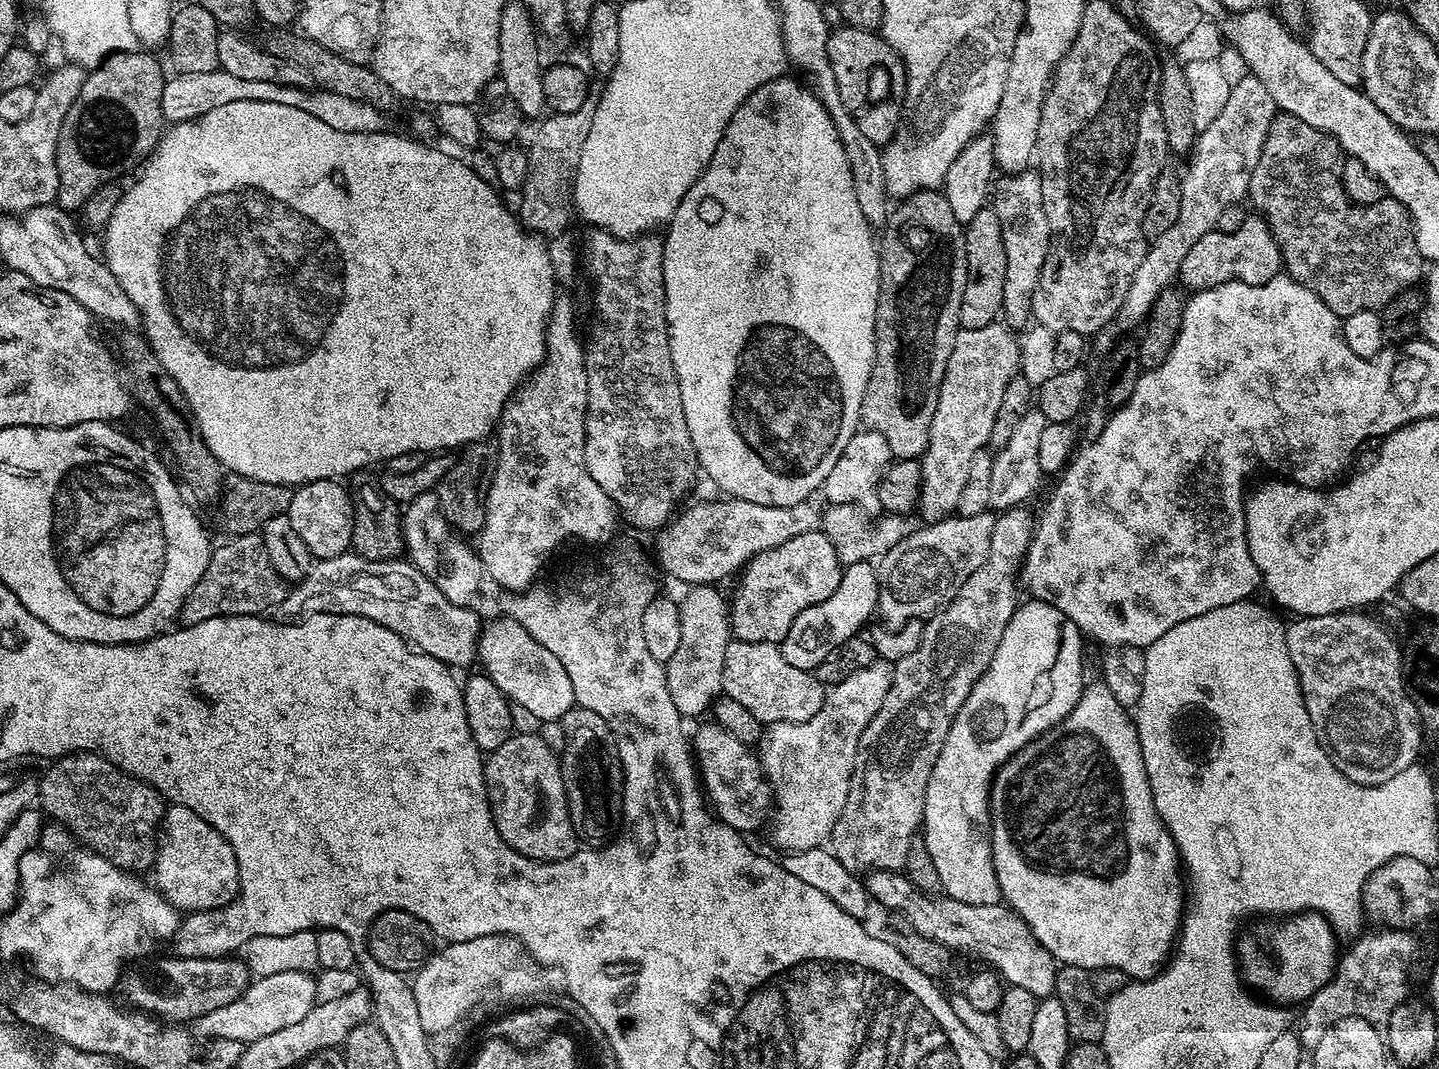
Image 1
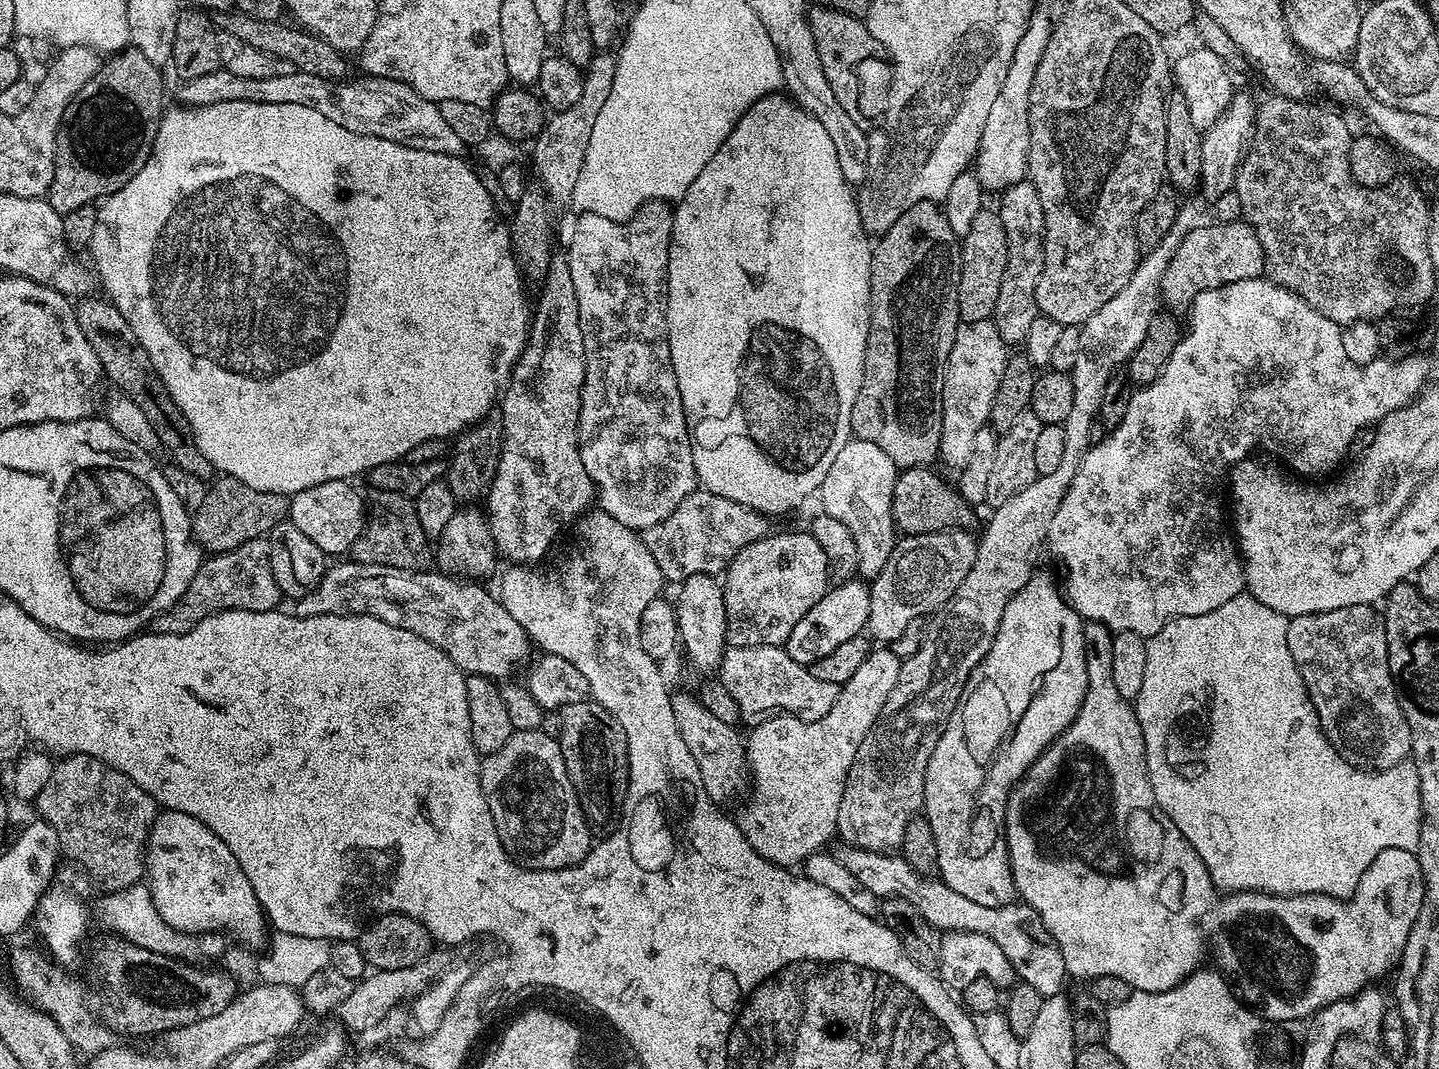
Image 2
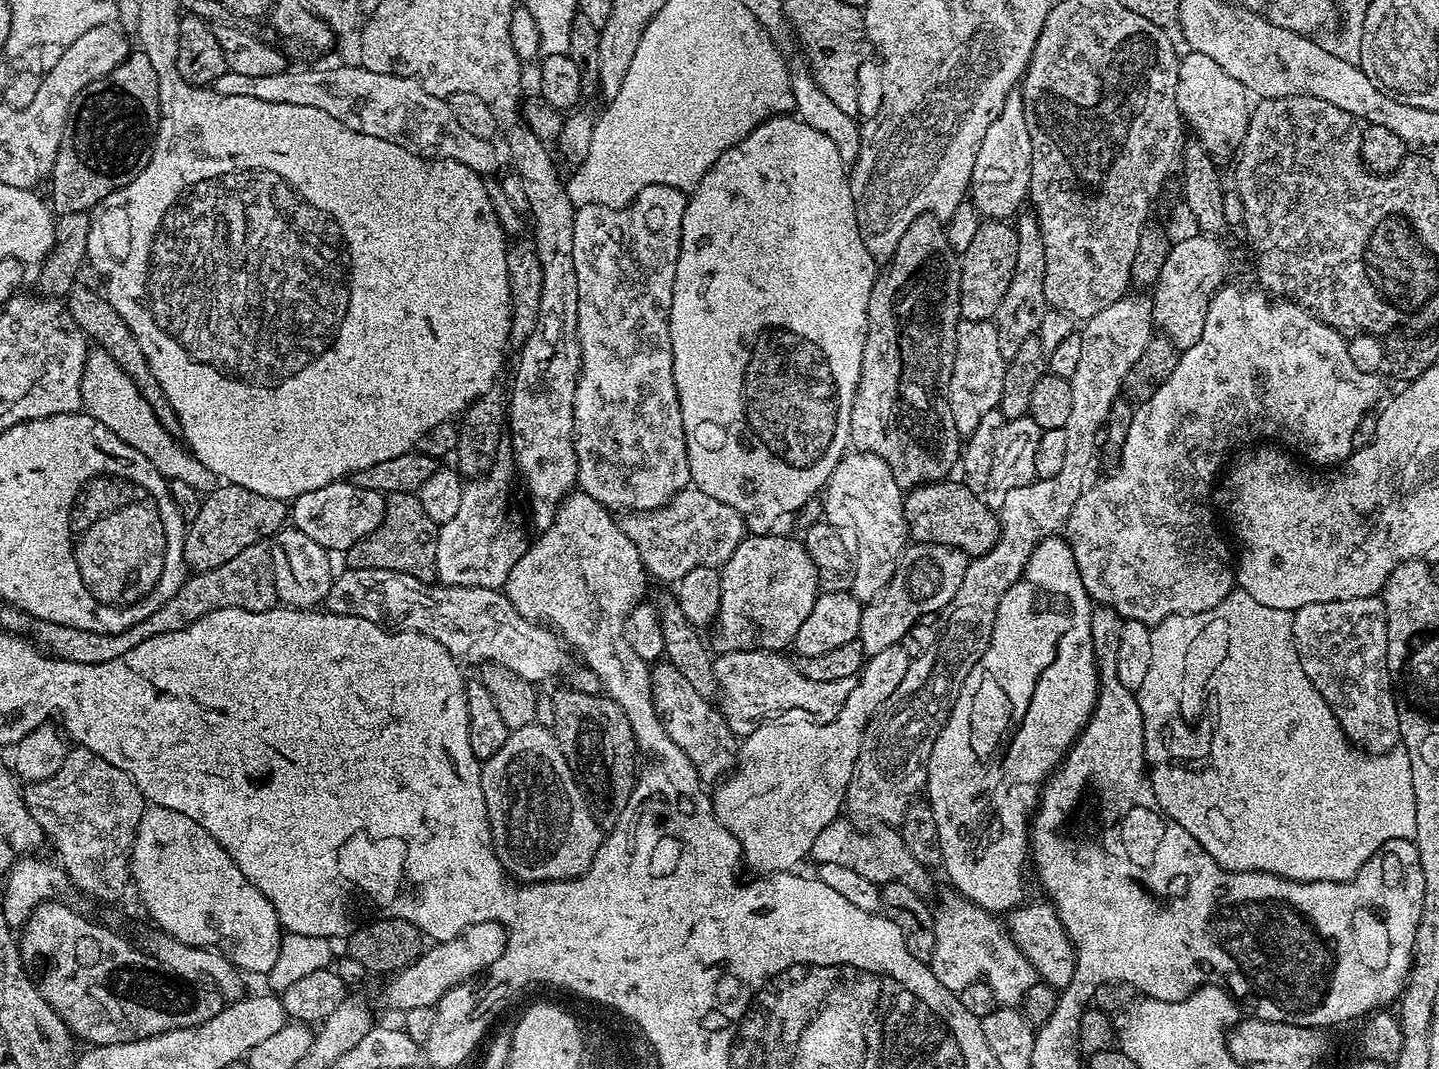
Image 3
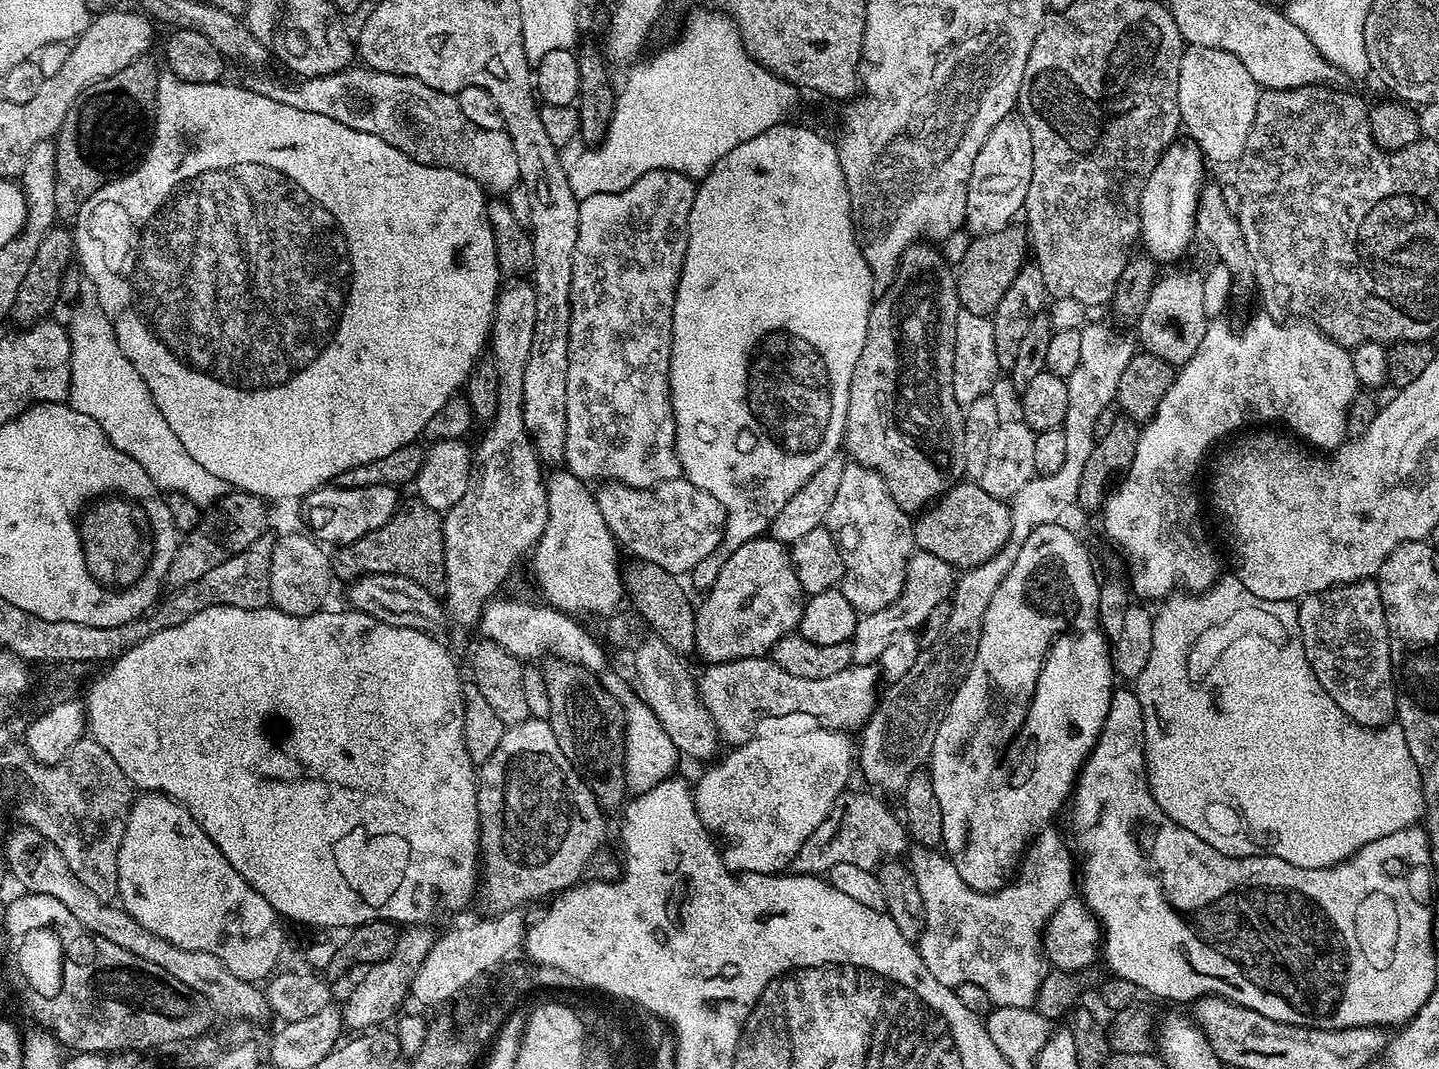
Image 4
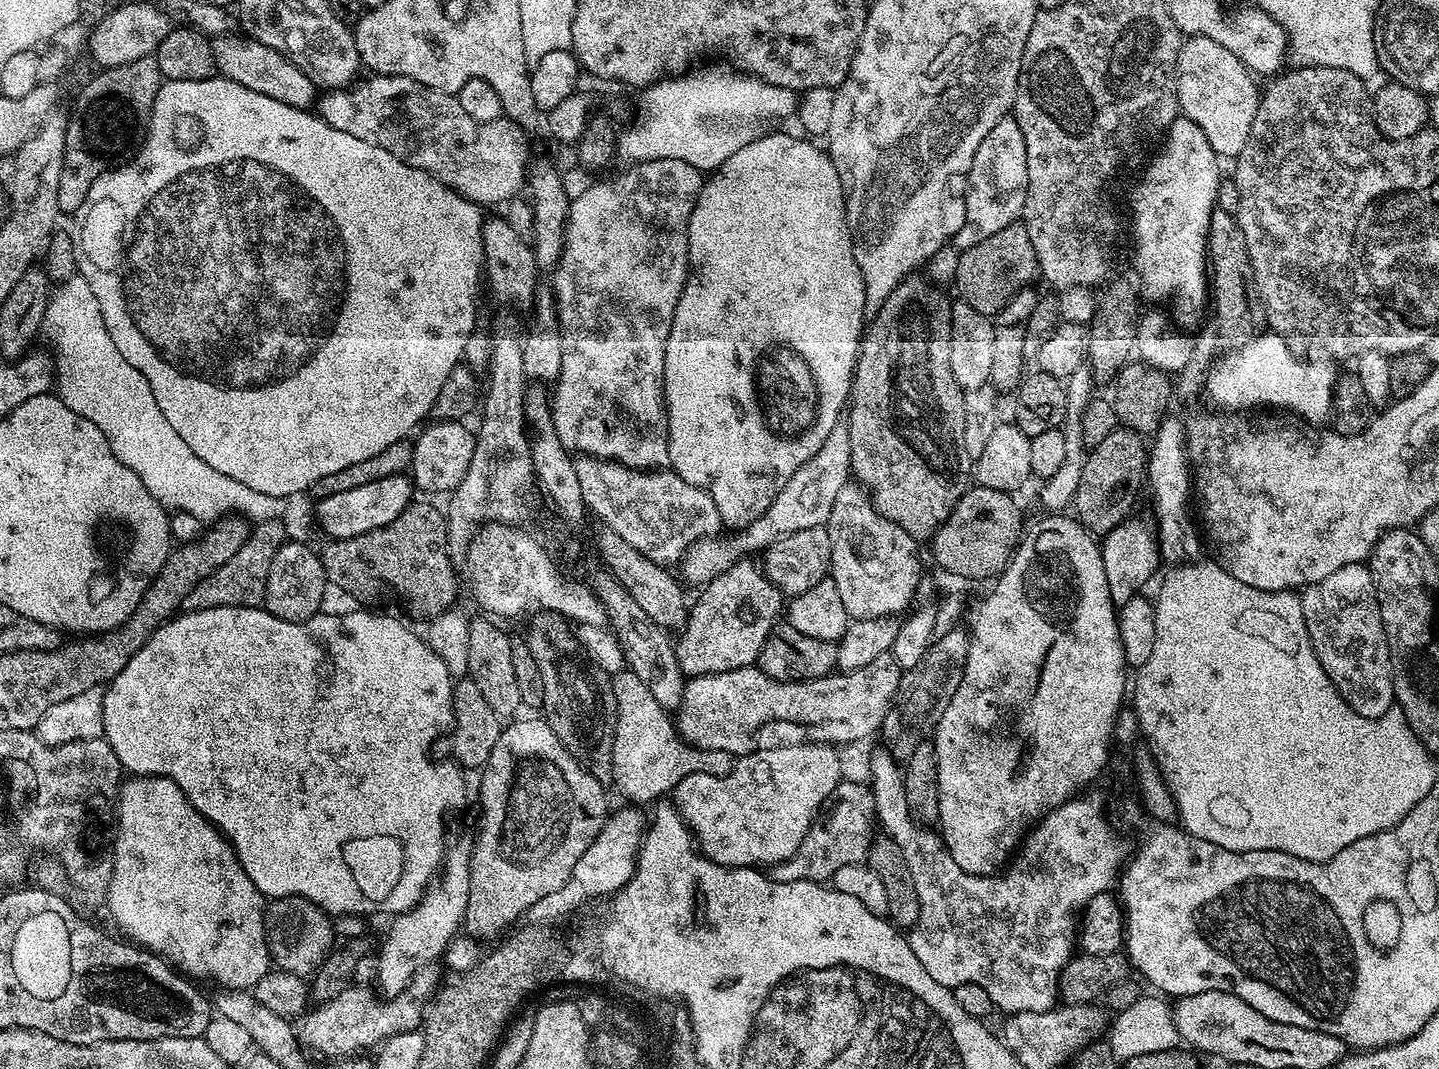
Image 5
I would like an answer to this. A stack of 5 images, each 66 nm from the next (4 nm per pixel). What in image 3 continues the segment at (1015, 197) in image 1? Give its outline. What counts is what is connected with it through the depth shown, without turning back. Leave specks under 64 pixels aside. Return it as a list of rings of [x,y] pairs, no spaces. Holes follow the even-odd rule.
[[[1035,215],[1020,216],[1014,220],[1018,234],[1018,262],[1014,262],[1014,274],[1010,278],[1010,286],[1006,286],[1006,294],[1002,294],[1002,302],[995,314],[995,326],[998,330],[998,350],[1002,350],[1004,361],[1010,361],[1018,354],[1018,346],[1027,336],[1033,335],[1037,323],[1046,311],[1044,303],[1044,279],[1046,278],[1046,254],[1042,246],[1042,230],[1038,226]]]

